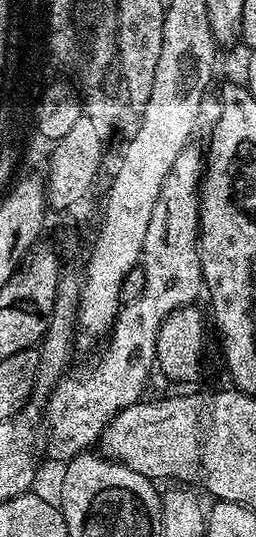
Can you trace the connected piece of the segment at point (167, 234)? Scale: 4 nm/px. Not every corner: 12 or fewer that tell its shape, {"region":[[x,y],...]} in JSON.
{"region":[[178,151],[142,254],[145,290],[100,358],[52,388],[52,457],[91,450],[145,396],[160,325],[201,296],[206,157]]}

